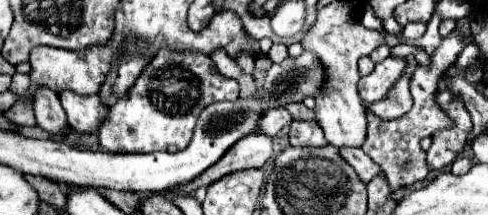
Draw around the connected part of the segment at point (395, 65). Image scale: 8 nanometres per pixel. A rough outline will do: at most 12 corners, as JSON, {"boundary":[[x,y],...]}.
{"boundary":[[388,57],[360,77],[362,101],[374,103],[404,75],[406,57]]}

